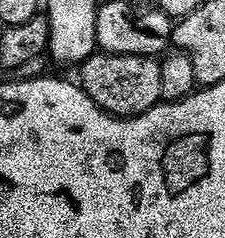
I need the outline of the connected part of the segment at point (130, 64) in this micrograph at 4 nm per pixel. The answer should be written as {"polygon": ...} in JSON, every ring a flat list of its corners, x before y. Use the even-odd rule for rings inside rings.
{"polygon":[[92,54,79,67,79,85,101,110,114,118,137,118,161,102,163,72,156,57,147,54]]}

